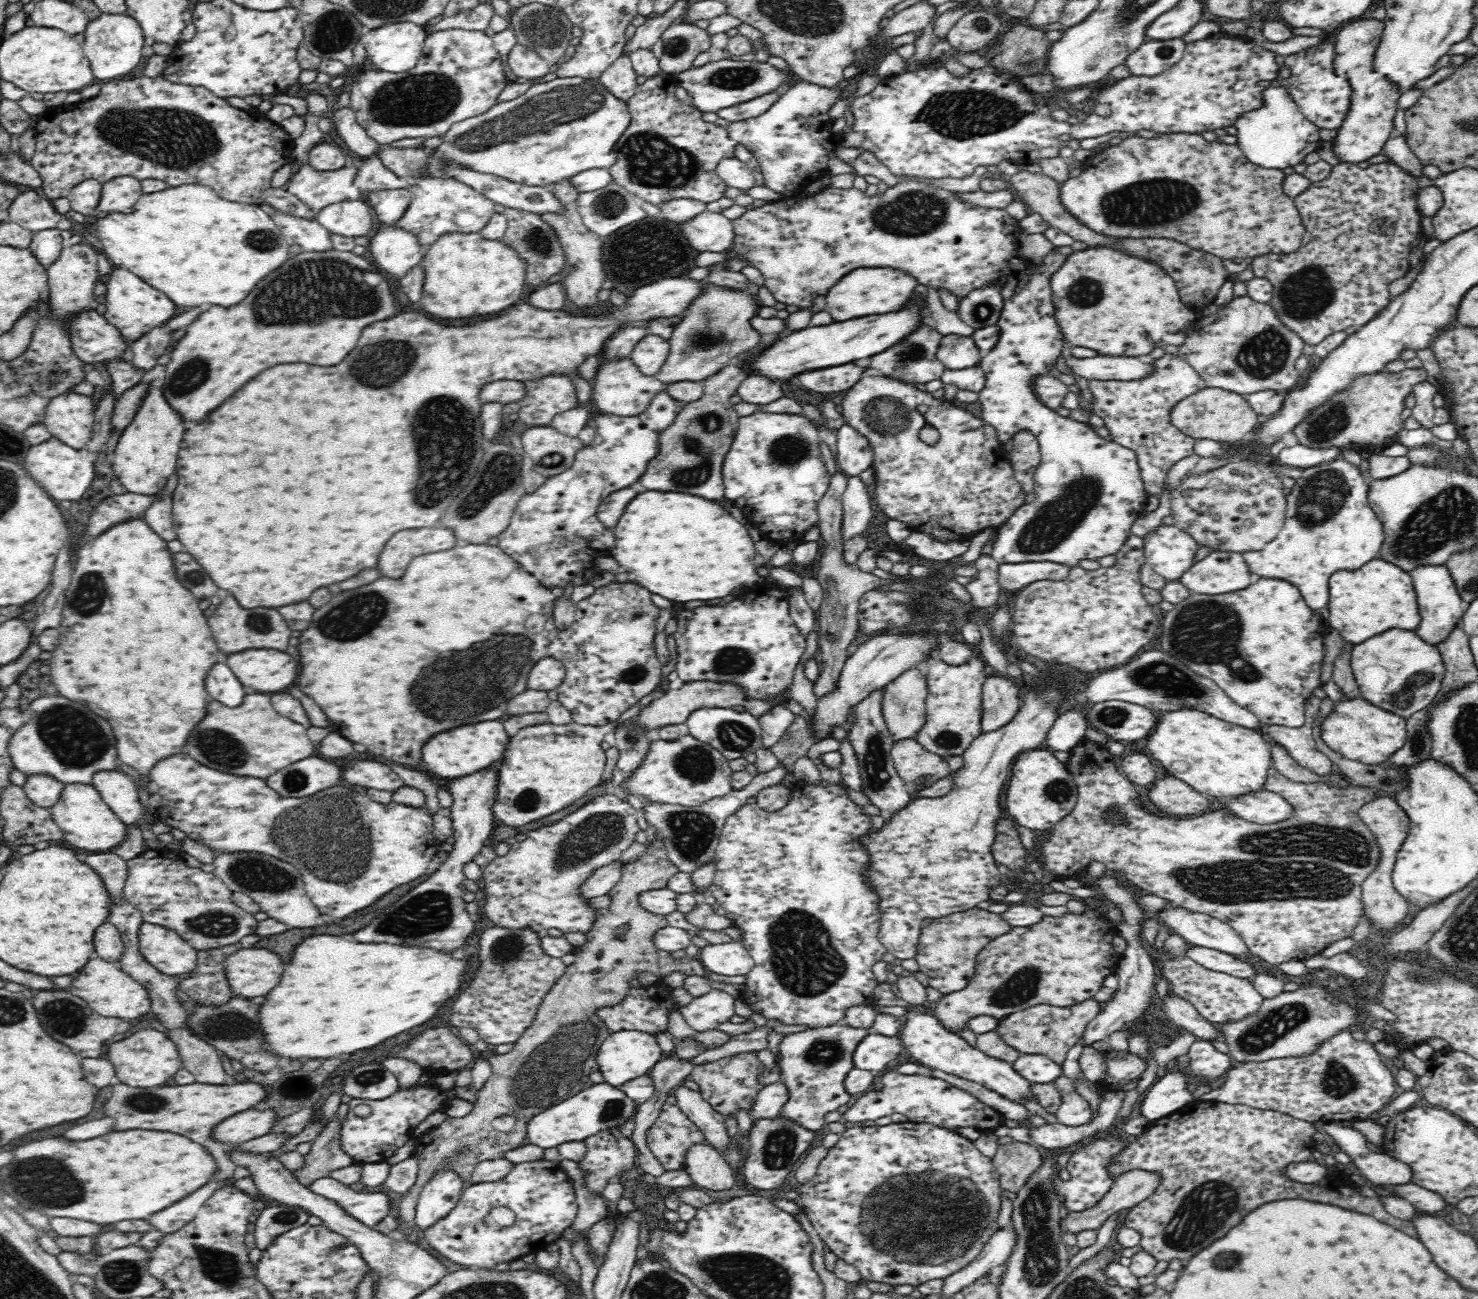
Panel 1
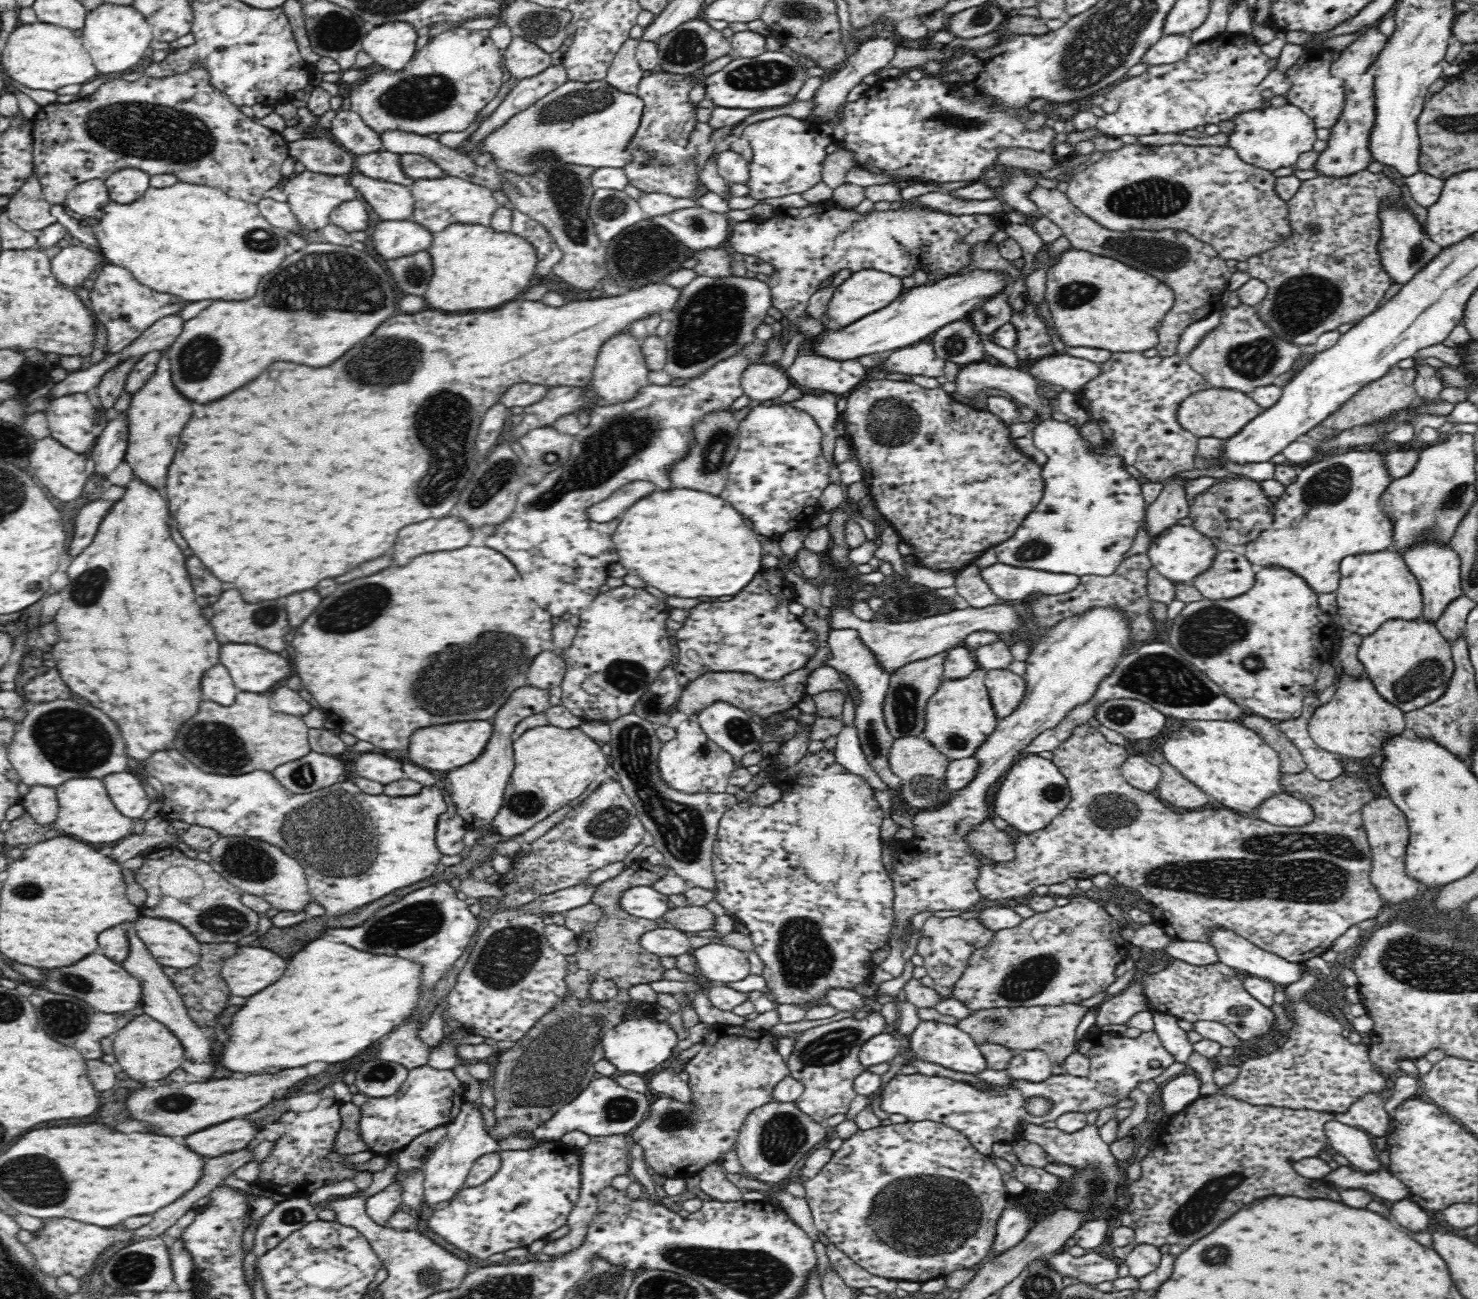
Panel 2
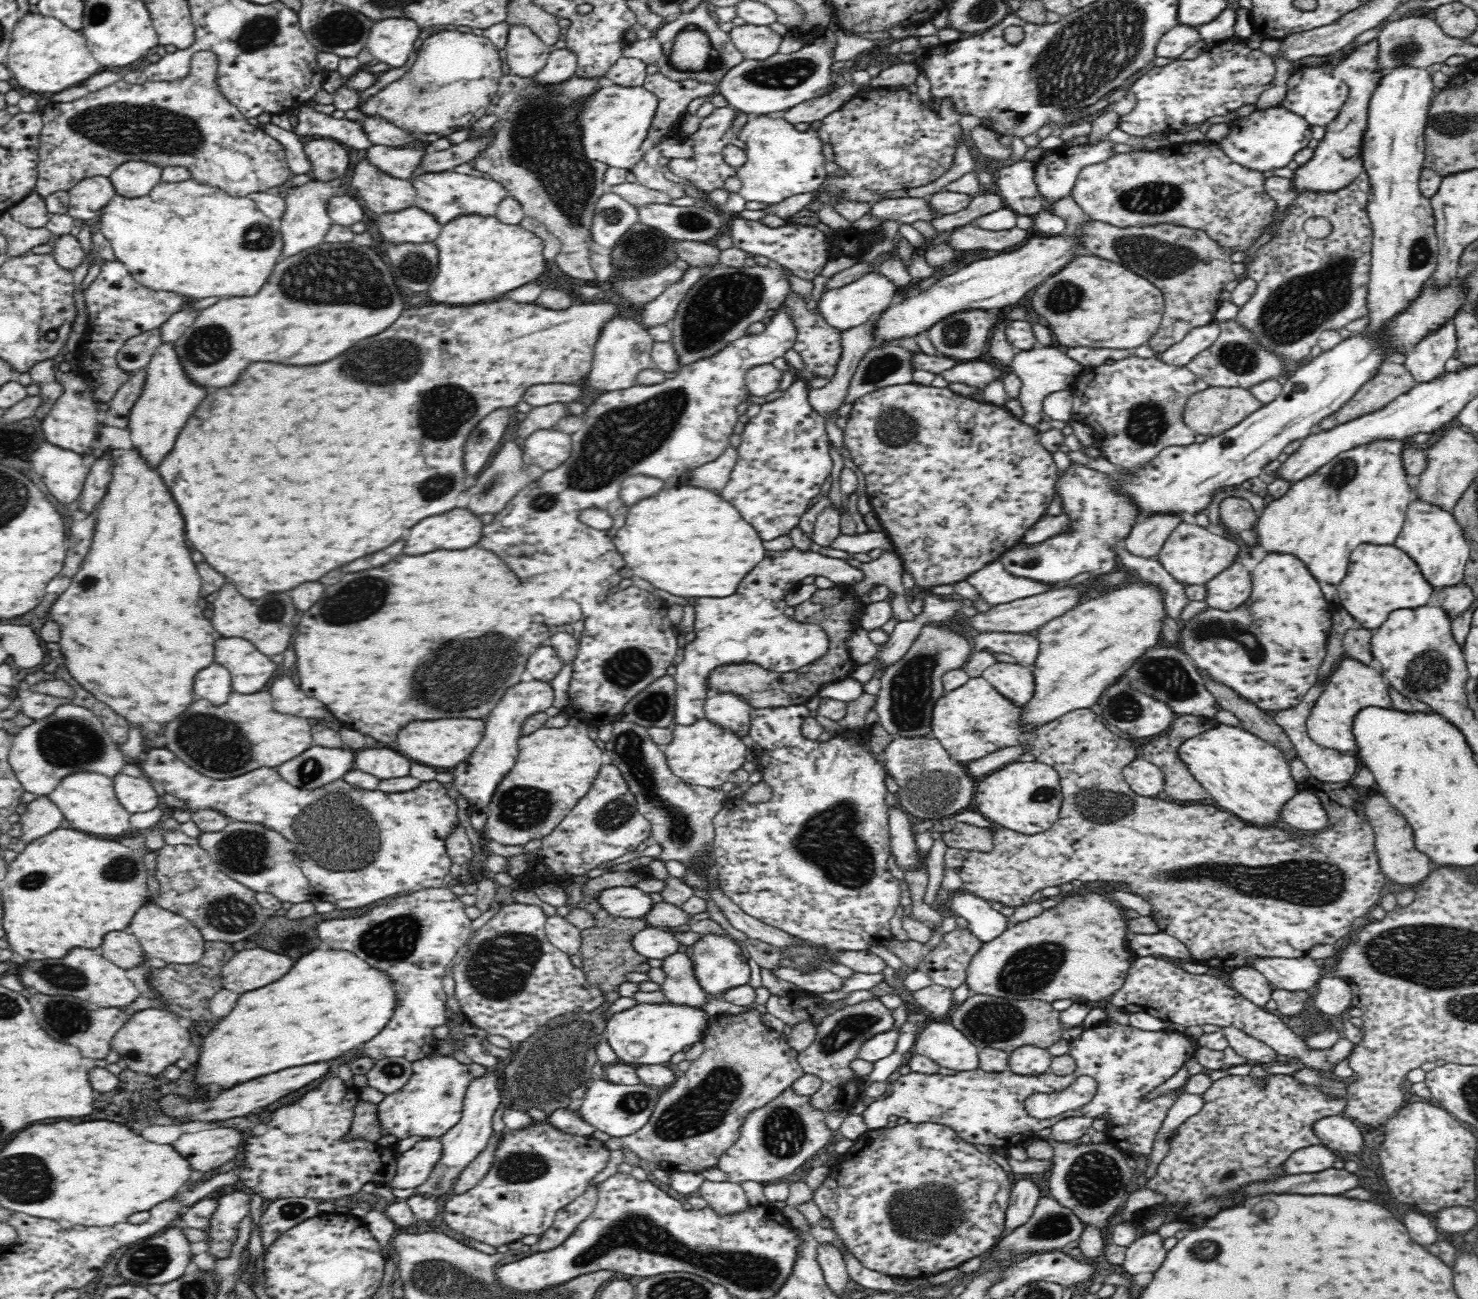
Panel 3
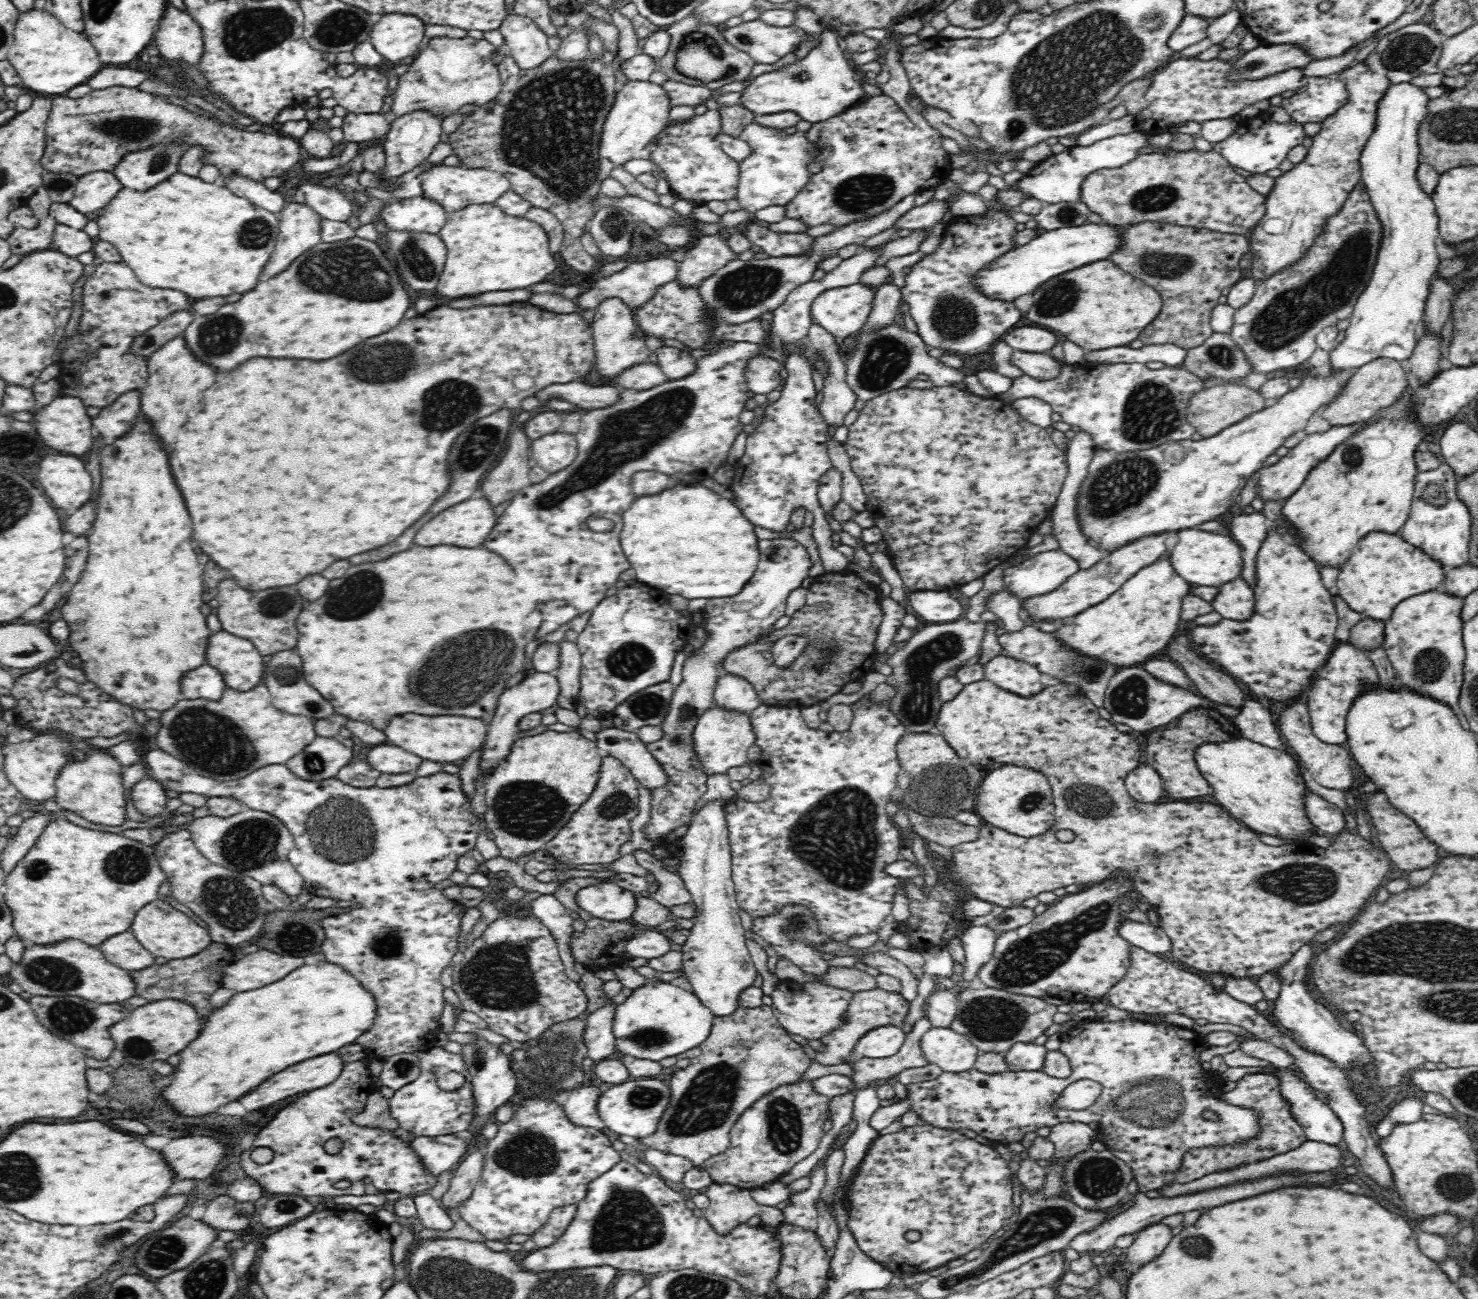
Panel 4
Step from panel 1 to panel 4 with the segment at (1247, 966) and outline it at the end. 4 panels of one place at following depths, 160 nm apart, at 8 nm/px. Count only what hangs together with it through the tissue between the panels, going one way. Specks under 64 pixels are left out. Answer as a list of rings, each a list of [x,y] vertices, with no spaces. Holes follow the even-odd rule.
[[[1124,916],[1118,926],[1118,934],[1131,946],[1137,946],[1152,954],[1164,954],[1172,950],[1170,937],[1159,926],[1154,927],[1150,923],[1135,921]]]

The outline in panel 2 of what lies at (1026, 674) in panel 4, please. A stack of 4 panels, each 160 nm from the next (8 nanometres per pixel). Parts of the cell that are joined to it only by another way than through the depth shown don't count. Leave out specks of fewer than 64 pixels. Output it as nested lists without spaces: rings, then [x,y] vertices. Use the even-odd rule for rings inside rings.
[[[1009,669],[990,670],[983,681],[987,686],[997,718],[1001,719],[1012,714],[1024,698],[1026,690],[1024,676],[1018,676]]]

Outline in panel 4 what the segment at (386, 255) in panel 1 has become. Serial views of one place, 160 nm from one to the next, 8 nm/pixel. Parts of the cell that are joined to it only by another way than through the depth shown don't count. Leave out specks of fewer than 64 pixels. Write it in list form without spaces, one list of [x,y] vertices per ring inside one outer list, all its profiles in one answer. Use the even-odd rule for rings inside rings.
[[[424,194],[390,203],[379,212],[382,222],[391,230],[415,230],[439,234],[447,219],[443,206],[435,200],[426,199]]]

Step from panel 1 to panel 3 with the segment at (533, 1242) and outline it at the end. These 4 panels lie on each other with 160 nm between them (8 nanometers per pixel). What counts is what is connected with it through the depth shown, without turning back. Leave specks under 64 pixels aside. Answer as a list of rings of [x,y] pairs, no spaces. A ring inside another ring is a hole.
[[[549,1112],[545,1119],[533,1121],[526,1128],[506,1128],[500,1135],[502,1140],[497,1145],[495,1160],[492,1161],[490,1170],[474,1188],[453,1195],[452,1199],[445,1203],[442,1214],[442,1220],[452,1230],[496,1248],[508,1242],[516,1242],[530,1234],[539,1236],[546,1232],[552,1226],[556,1212],[584,1194],[592,1184],[593,1178],[608,1166],[612,1158],[605,1142],[596,1139],[592,1134],[580,1136],[564,1132],[559,1126],[556,1128],[556,1125],[549,1121]]]

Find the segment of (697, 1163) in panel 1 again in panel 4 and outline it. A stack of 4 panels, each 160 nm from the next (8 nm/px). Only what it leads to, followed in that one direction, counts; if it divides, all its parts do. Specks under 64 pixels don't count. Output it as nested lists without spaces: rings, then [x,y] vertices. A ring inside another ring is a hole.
[[[713,1182],[705,1195],[709,1198],[709,1205],[700,1213],[720,1235],[730,1234],[732,1229],[747,1223],[753,1216],[760,1216],[765,1225],[776,1227],[784,1220],[782,1211],[758,1204],[749,1189]]]

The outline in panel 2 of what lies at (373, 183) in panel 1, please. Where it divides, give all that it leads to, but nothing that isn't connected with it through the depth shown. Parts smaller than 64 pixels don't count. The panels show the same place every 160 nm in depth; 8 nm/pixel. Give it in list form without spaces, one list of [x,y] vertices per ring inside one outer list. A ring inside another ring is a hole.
[[[387,151],[362,154],[356,160],[356,170],[370,178],[409,187],[413,184],[401,165],[400,154]]]

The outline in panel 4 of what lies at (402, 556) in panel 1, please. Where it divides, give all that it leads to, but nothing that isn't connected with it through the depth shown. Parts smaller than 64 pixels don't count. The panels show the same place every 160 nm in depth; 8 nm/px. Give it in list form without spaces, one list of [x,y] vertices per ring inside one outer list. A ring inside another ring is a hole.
[[[470,498],[466,502],[460,502],[444,512],[440,512],[430,522],[426,522],[418,530],[414,542],[418,546],[438,546],[438,544],[452,544],[452,546],[464,546],[464,548],[480,546],[480,544],[484,544],[484,540],[488,538],[492,528],[496,527],[497,518],[494,506],[487,498]]]

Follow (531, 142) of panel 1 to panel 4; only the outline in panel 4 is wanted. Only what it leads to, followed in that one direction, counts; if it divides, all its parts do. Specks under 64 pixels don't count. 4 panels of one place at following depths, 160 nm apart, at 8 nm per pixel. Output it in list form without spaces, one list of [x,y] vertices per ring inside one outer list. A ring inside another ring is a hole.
[[[632,80],[618,90],[612,110],[604,122],[600,143],[601,156],[610,158],[616,166],[621,166],[633,158],[648,159],[647,144],[668,125],[671,100],[662,86],[654,82]]]

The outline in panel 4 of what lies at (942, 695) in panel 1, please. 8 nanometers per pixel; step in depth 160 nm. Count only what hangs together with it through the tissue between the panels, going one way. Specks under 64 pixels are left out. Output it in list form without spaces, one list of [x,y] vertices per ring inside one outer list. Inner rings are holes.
[[[985,678],[966,686],[951,700],[943,703],[936,721],[937,729],[941,735],[949,742],[949,745],[958,753],[960,758],[967,758],[974,765],[998,764],[1014,765],[1019,767],[1028,767],[1040,771],[1053,792],[1054,804],[1056,805],[1055,822],[1050,830],[1043,832],[1041,835],[1026,838],[1016,834],[1006,832],[990,824],[980,825],[978,836],[972,842],[964,842],[953,846],[952,863],[956,868],[956,878],[960,884],[966,888],[972,897],[992,903],[993,905],[1003,906],[1004,908],[1019,907],[1024,900],[1038,896],[1040,892],[1052,892],[1056,888],[1064,888],[1070,884],[1096,884],[1107,880],[1110,874],[1114,874],[1116,868],[1128,872],[1133,882],[1138,884],[1140,898],[1148,902],[1155,911],[1160,915],[1159,927],[1170,937],[1172,941],[1172,956],[1179,964],[1192,966],[1210,972],[1211,974],[1221,974],[1223,976],[1232,976],[1236,978],[1251,977],[1256,978],[1270,970],[1279,969],[1285,965],[1293,954],[1306,944],[1309,939],[1315,938],[1316,932],[1326,930],[1334,924],[1350,922],[1366,904],[1370,896],[1375,895],[1377,889],[1381,886],[1384,876],[1390,870],[1389,856],[1381,848],[1376,849],[1373,843],[1366,841],[1358,832],[1345,831],[1333,840],[1325,839],[1318,847],[1311,843],[1284,843],[1280,846],[1269,846],[1258,839],[1258,834],[1234,818],[1231,814],[1224,812],[1224,809],[1214,804],[1201,802],[1201,799],[1192,800],[1174,800],[1166,804],[1143,804],[1132,798],[1125,785],[1125,778],[1131,770],[1140,765],[1140,744],[1136,739],[1136,733],[1121,732],[1116,729],[1115,723],[1110,718],[1104,719],[1098,713],[1098,707],[1088,699],[1086,695],[1078,690],[1074,685],[1058,683],[1044,687],[1038,694],[1024,698],[1008,690],[996,686],[993,682]],[[1062,828],[1072,830],[1076,836],[1071,842],[1062,842],[1056,837],[1056,832]]]

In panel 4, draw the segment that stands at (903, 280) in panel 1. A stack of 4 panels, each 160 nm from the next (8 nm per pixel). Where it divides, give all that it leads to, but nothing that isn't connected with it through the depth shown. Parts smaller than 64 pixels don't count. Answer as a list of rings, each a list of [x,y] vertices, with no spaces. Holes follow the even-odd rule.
[[[859,282],[825,290],[811,304],[811,320],[838,340],[852,337],[866,325],[873,298],[874,288]]]

